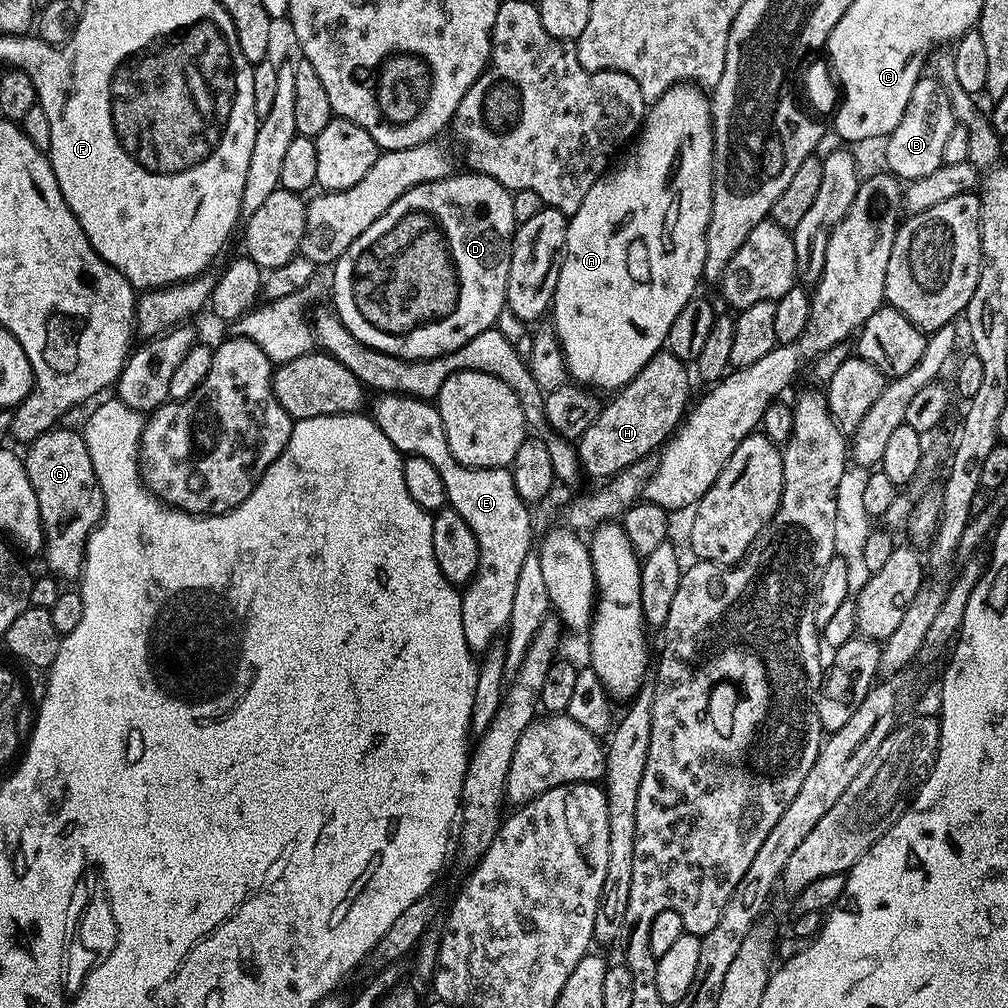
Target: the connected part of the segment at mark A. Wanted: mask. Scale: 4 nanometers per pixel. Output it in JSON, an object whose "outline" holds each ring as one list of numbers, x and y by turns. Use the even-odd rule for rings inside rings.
{"outline":[[691,83,676,84,662,98,658,98,647,109,646,123,635,137,636,149,632,152,632,164,624,164,621,168,609,170,600,177,594,186,582,198,582,206,571,216,568,222,568,233,564,243,564,261,560,263,558,286,554,290,550,321,556,331,562,351,567,357,567,375,575,383,587,386,592,390,612,388,619,390,633,380,654,358,657,352,665,347,670,326,674,326,674,318,697,295,699,284,702,284,704,263,706,262,706,230,710,226,710,210,712,209,712,163,714,162,714,134,712,133,712,102,705,89]]}

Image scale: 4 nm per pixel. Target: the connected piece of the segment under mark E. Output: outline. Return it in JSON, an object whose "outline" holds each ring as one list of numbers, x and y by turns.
{"outline":[[390,391,376,396,377,400,373,402,370,415,376,425,382,430,382,434,386,434,386,438,390,438,392,445,396,447,404,456,417,456,418,458,426,458,426,462,430,462,434,466,434,470,438,470,438,474,442,477,442,486,446,486,446,494,448,495,447,507,453,508,458,514,462,514,462,522,466,522,466,526,470,526,470,530,474,530,474,538,478,538,478,550,480,551,480,561,476,567,476,573,468,581,462,592,460,609,462,610,462,634,466,634,466,646,474,654,483,654,485,650,492,644,497,643,496,636,507,629,510,622,510,609,514,603,514,589,518,587,518,573,522,571,522,562,526,562,526,558,533,551,534,540,532,544,532,516,530,513,530,505,521,498,518,490,514,490,514,478,508,468,486,468,483,470,473,470,467,468,466,465,460,464,458,458,454,458,454,454,450,454,450,442,446,442,446,430,442,426,442,418,440,412,436,409,435,403,431,400,419,400,413,396,400,396,396,392]]}

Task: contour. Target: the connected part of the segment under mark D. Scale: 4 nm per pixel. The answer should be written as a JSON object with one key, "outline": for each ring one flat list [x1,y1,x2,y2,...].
{"outline":[[465,171,465,176,453,174,444,180,435,180,414,186,378,218,378,222,373,222,369,228,362,230,354,242,340,255,336,261,332,272,332,300,334,311,339,316,340,321,362,342,367,348,373,350,384,350,386,354,402,356,404,360,429,360,435,356,441,356,447,352,453,352,463,348,465,342,474,338,474,334,482,334,482,330,493,327,498,318,498,314,506,307,504,295,506,294,506,282,510,274,510,254,512,253,512,237,516,235,517,223,514,218,514,202,512,192,503,188,499,182,489,176,484,176,481,172]]}

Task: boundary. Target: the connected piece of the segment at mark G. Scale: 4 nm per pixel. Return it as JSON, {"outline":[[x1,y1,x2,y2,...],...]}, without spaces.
{"outline":[[63,427,43,432,27,445,25,452,28,453,23,453,22,459,41,511,44,527,42,559,48,563,47,571,75,581,86,563,84,547,88,545,88,535,104,519,104,492,98,486,94,462,90,462,90,450,86,450,83,435]]}

